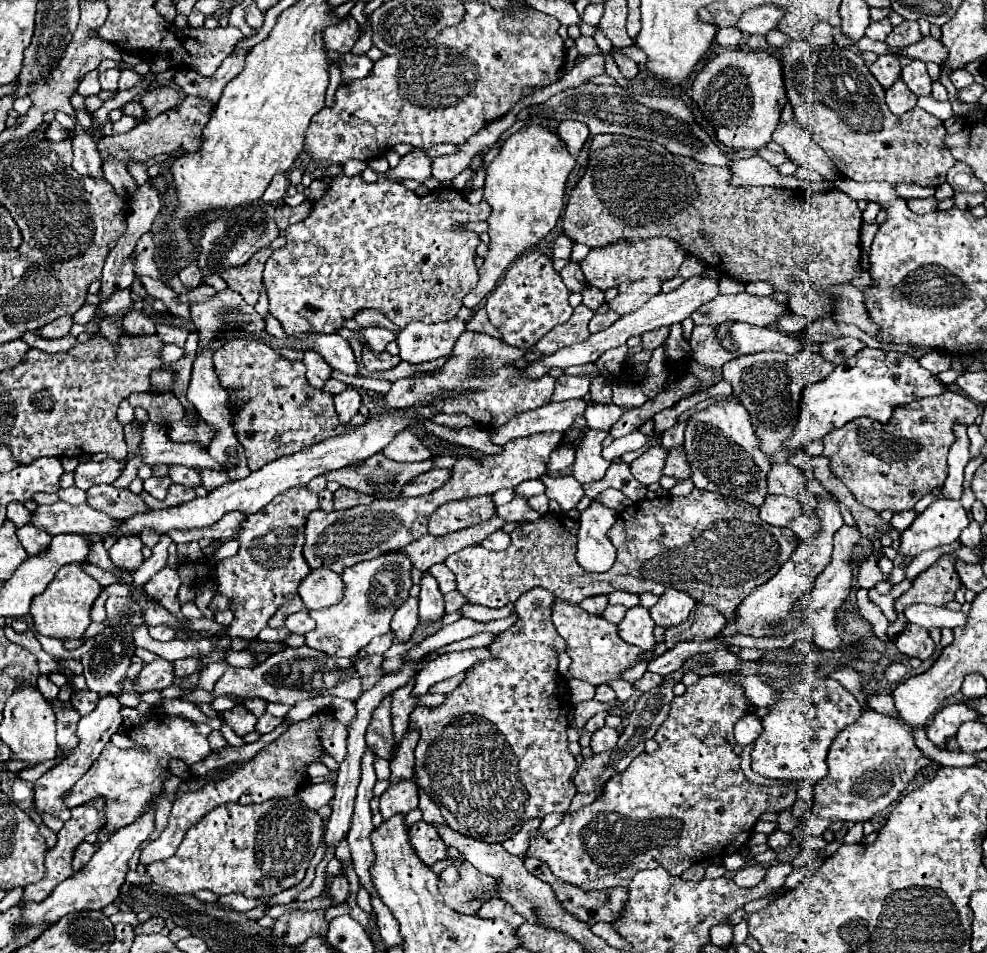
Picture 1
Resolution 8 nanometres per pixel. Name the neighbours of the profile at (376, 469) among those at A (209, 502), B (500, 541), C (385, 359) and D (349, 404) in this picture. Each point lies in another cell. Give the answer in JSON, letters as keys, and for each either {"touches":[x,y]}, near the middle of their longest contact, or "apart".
{"A":{"touches":[333,469]},"B":"apart","C":"apart","D":"apart"}

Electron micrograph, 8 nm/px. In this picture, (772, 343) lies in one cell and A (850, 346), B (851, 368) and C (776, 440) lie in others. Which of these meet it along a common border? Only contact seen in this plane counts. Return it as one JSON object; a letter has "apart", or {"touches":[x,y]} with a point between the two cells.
{"A":"apart","B":"apart","C":{"touches":[770,351]}}

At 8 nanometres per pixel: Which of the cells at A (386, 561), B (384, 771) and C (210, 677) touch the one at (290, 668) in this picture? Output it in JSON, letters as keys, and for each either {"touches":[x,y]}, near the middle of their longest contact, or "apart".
{"A":{"touches":[325,653]},"B":"apart","C":{"touches":[214,684]}}

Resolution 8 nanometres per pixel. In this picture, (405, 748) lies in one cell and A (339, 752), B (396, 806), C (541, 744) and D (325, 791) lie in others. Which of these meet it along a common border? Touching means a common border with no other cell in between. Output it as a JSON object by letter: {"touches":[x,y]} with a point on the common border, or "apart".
{"A":"apart","B":{"touches":[403,778]},"C":{"touches":[413,750]},"D":"apart"}

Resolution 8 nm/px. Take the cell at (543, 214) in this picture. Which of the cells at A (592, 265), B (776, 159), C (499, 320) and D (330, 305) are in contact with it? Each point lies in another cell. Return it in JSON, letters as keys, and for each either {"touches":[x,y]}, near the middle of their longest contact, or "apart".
{"A":"apart","B":"apart","C":{"touches":[506,270]},"D":{"touches":[472,288]}}

